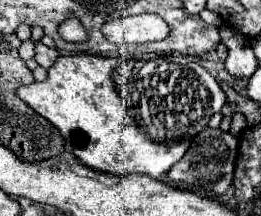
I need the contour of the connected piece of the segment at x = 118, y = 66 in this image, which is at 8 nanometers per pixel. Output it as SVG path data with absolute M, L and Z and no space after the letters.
M90 54L60 56L48 70L48 78L20 86L16 92L40 116L50 120L64 136L64 148L84 166L106 174L146 174L162 178L190 146L190 140L208 126L212 114L220 112L226 96L214 76L198 60L180 54L128 54L102 58Z

